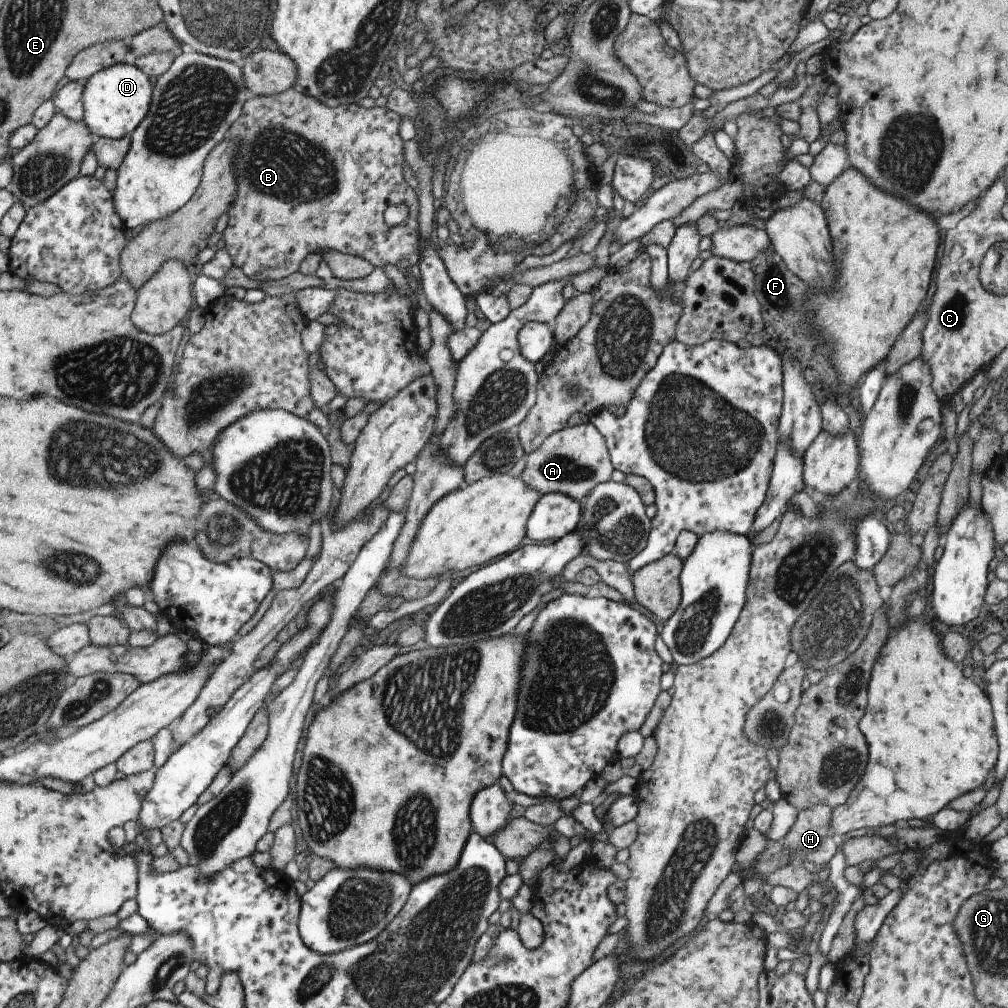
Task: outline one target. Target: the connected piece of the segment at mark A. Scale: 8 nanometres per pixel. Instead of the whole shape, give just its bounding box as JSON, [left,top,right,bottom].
[521,422,613,501]

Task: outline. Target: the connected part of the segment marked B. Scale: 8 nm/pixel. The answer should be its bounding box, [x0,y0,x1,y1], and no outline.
[223,87,419,280]

